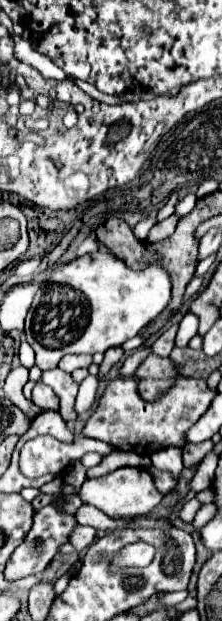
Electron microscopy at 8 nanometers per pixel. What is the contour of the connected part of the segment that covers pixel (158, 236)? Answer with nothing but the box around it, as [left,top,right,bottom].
[147,216,177,242]

